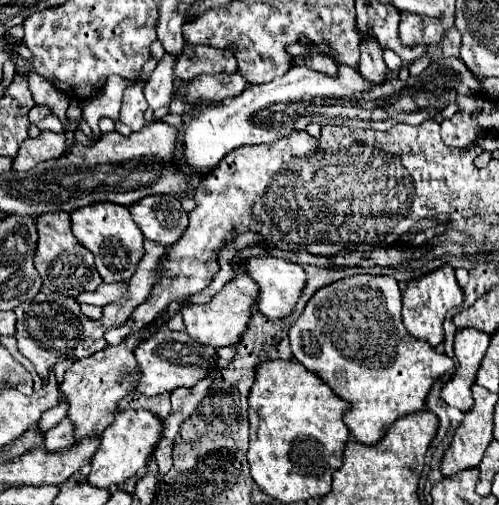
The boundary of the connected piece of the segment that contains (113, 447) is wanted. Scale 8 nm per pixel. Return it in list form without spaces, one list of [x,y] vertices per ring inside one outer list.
[[[121,410],[115,412],[113,424],[101,434],[101,446],[93,456],[89,484],[95,488],[111,488],[119,486],[125,480],[133,478],[141,468],[147,466],[149,456],[153,454],[157,442],[161,440],[163,424],[149,410]]]

